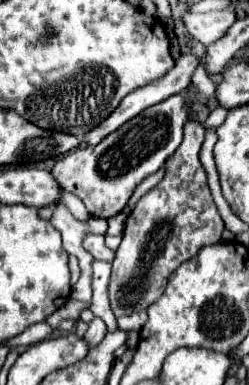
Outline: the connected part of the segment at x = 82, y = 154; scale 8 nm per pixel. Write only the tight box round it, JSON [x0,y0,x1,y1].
[52,94,190,218]

